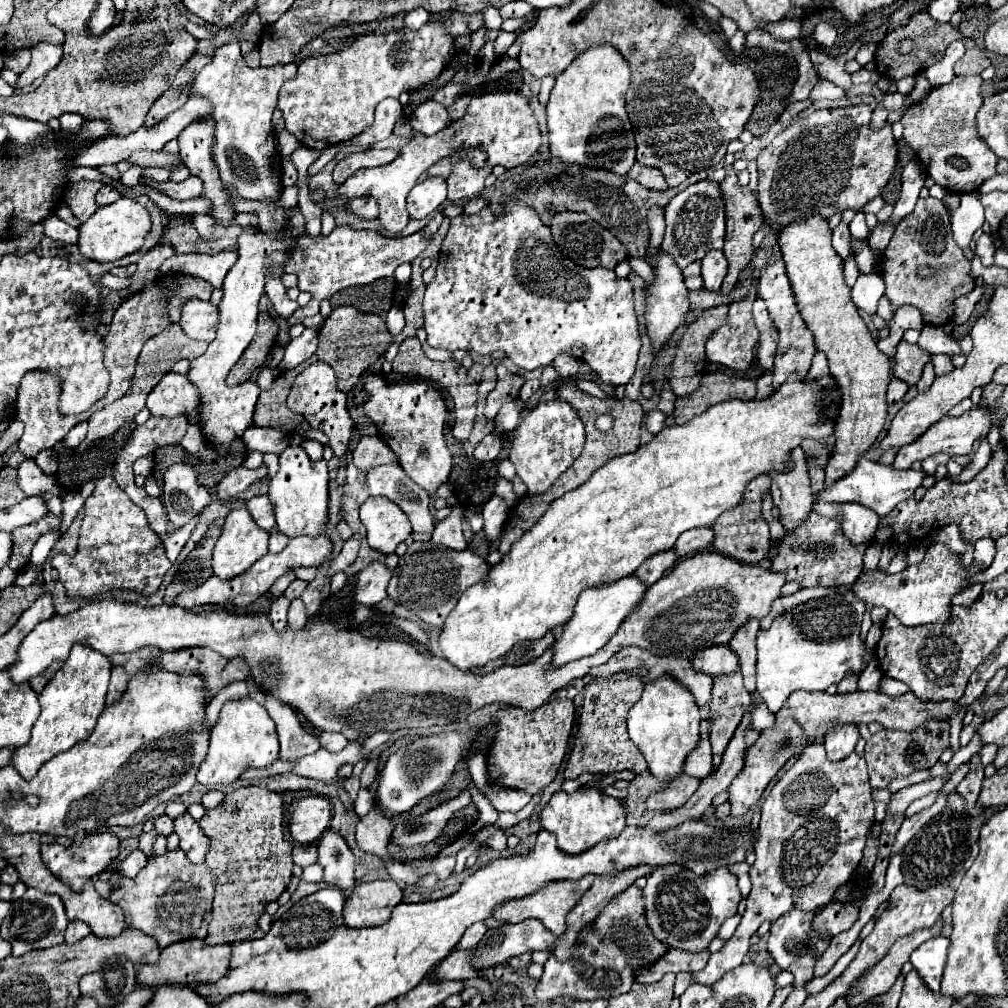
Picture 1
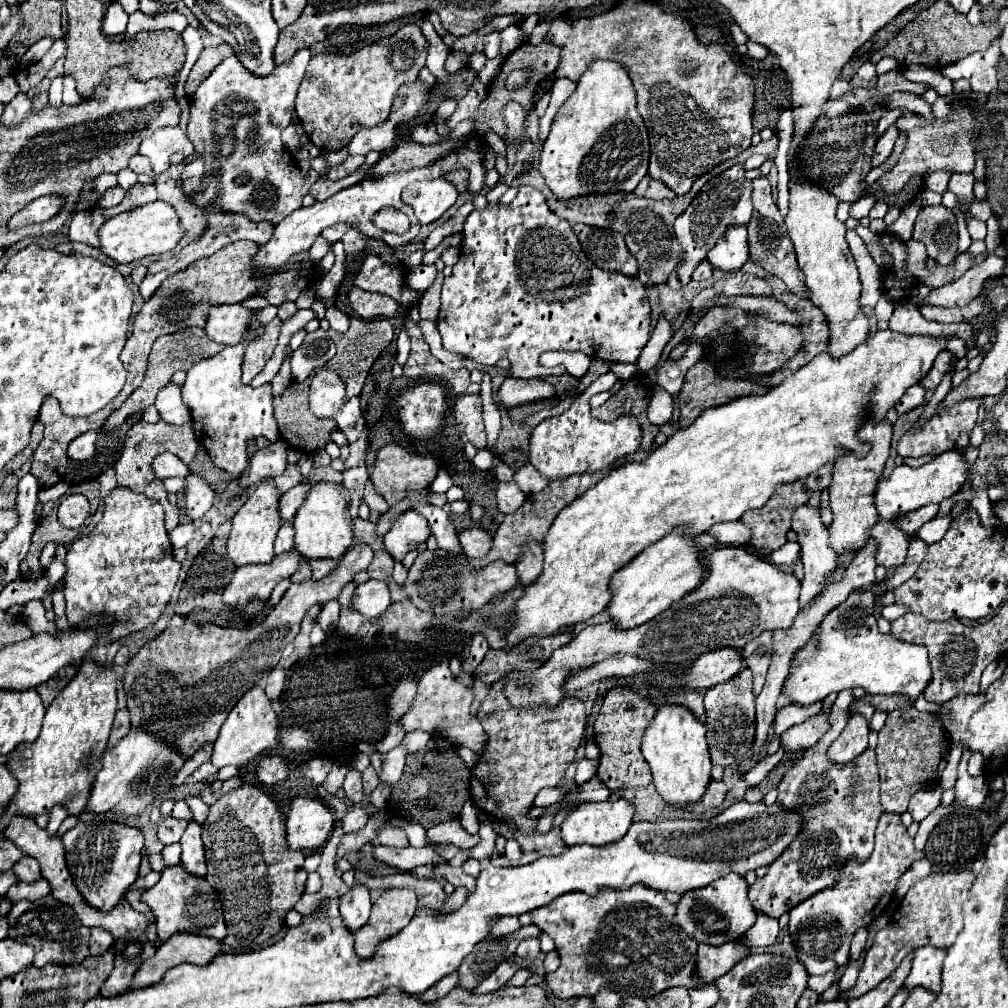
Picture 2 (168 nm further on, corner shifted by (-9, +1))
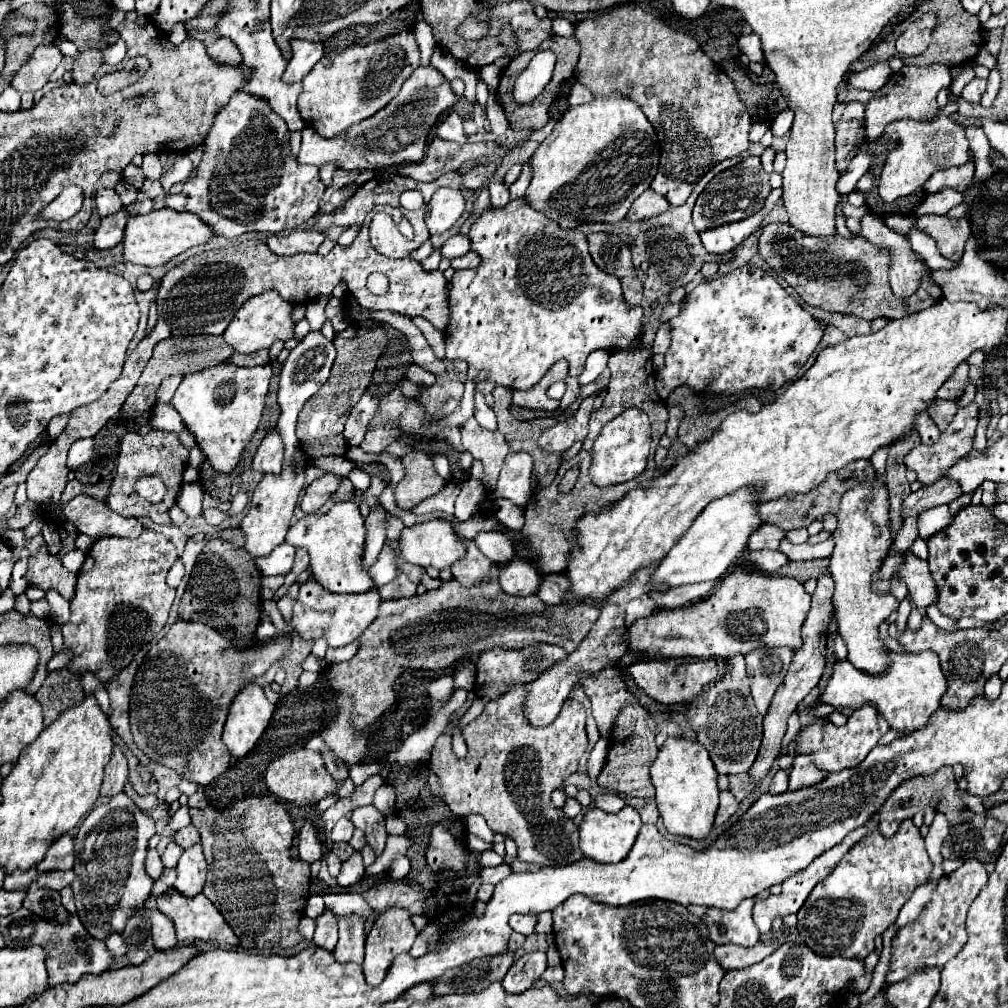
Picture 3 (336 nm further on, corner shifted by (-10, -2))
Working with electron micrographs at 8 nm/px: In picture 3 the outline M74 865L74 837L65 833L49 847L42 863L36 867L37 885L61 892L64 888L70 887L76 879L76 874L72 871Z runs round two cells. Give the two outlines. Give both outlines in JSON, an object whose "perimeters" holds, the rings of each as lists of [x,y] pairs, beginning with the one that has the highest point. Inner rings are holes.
{"perimeters":[[[[65,833],[49,847],[47,855],[36,869],[38,873],[63,870],[69,871],[75,865],[74,837]]],[[[53,870],[43,873],[38,873],[36,878],[39,887],[47,887],[61,892],[66,887],[70,887],[72,882],[75,881],[76,874],[74,871]]]]}

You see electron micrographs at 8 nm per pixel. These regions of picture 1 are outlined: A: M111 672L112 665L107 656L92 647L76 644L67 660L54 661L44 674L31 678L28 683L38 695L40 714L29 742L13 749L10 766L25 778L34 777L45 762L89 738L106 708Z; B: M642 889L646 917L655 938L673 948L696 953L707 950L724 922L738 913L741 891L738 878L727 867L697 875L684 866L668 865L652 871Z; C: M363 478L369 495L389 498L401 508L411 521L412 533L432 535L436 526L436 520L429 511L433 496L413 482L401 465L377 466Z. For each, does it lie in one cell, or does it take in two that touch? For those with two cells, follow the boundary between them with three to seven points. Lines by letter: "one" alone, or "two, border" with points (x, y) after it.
A: two, border (63, 662), (61, 667), (44, 685), (39, 695)
B: one
C: one

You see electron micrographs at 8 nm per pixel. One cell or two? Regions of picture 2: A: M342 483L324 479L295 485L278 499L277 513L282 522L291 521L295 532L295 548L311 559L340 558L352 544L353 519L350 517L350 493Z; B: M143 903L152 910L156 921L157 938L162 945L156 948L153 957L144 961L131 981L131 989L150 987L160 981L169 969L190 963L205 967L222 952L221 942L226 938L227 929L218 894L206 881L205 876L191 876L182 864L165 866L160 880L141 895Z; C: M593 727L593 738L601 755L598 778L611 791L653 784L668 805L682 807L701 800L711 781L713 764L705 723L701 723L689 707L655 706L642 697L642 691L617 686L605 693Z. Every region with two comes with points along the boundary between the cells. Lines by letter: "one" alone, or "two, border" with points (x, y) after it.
A: two, border (309, 484), (308, 491), (301, 505), (293, 514), (292, 520)
B: two, border (221, 941), (218, 938), (202, 934), (176, 932), (162, 943)
C: two, border (657, 706), (645, 727), (640, 742), (640, 752), (649, 766), (652, 783)

